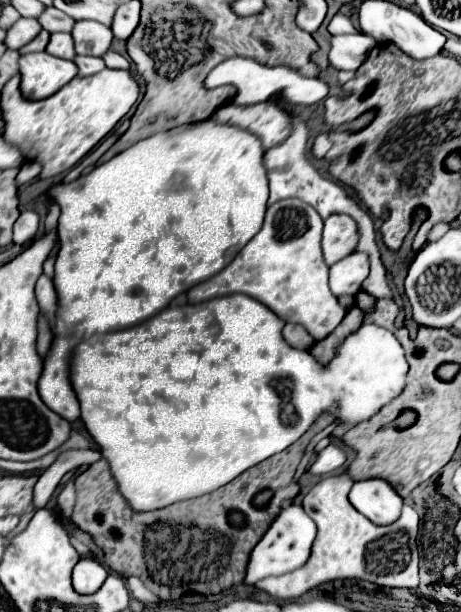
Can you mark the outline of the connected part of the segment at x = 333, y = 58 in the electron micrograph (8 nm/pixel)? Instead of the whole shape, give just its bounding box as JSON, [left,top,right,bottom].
[329,34,375,70]

